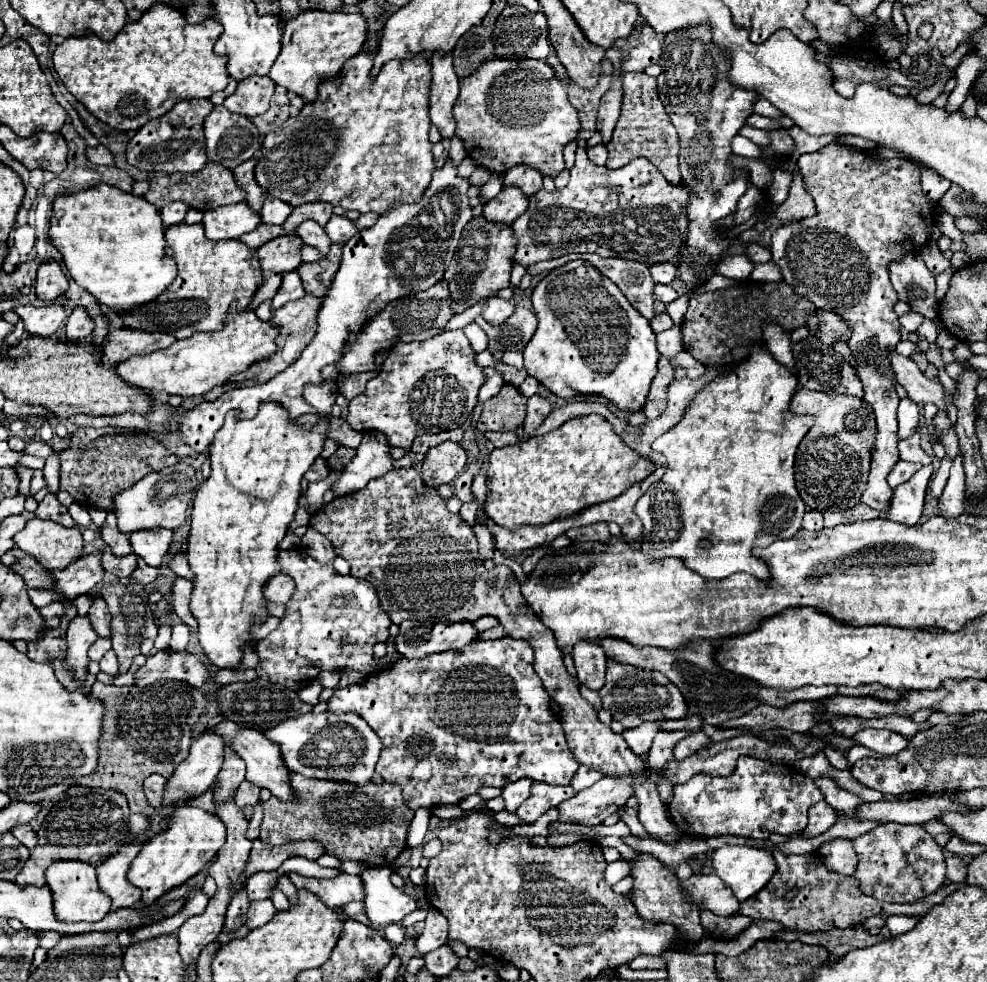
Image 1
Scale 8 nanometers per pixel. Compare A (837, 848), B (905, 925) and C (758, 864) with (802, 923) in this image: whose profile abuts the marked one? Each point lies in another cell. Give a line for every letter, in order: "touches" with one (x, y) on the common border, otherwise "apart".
A: touches (832, 870)
B: touches (905, 914)
C: touches (769, 879)

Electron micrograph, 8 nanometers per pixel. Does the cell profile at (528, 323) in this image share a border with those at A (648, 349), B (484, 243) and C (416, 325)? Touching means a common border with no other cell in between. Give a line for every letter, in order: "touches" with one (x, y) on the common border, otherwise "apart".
A: touches (535, 329)
B: apart
C: apart

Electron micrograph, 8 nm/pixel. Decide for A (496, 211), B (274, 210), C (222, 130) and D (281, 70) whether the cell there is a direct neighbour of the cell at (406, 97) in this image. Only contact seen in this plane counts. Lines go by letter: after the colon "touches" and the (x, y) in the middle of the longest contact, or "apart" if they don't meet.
A: apart
B: touches (281, 200)
C: touches (260, 147)
D: touches (336, 76)

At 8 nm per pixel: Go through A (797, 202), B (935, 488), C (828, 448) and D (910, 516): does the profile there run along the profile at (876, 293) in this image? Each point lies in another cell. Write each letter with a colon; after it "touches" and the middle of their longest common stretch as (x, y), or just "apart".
A: touches (808, 193)
B: apart
C: touches (874, 446)
D: touches (890, 502)

